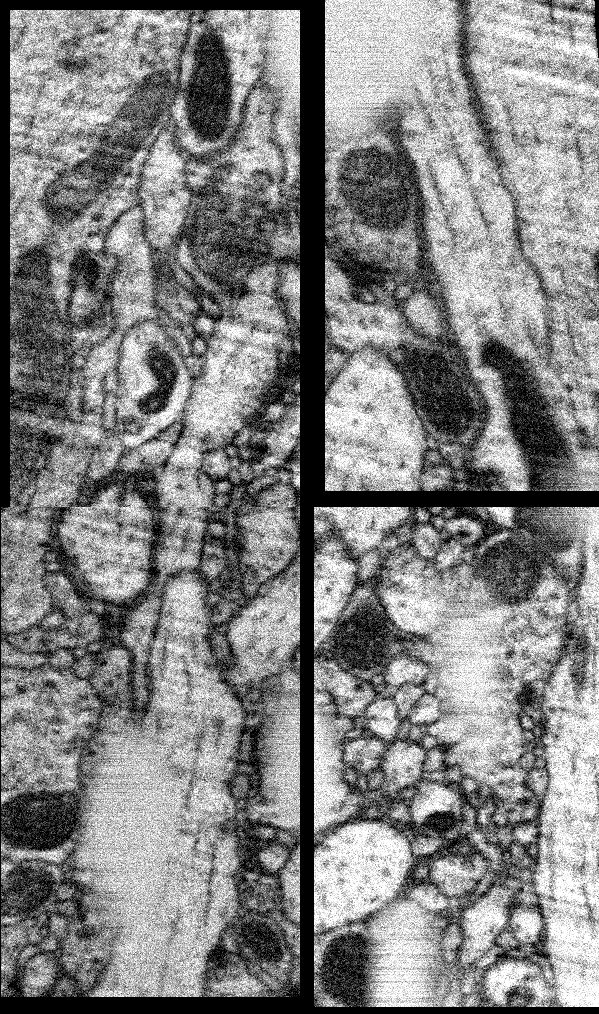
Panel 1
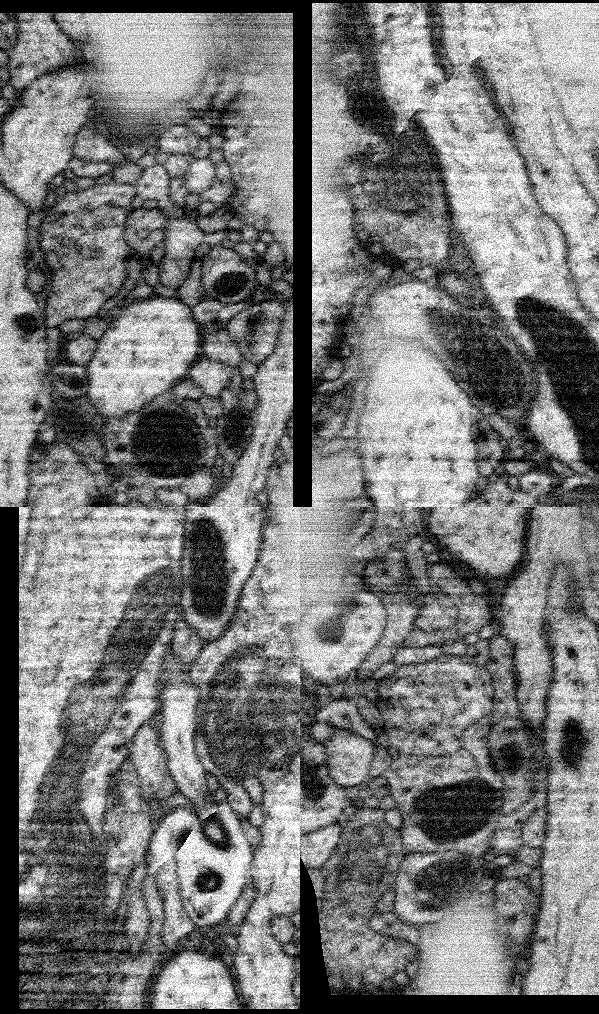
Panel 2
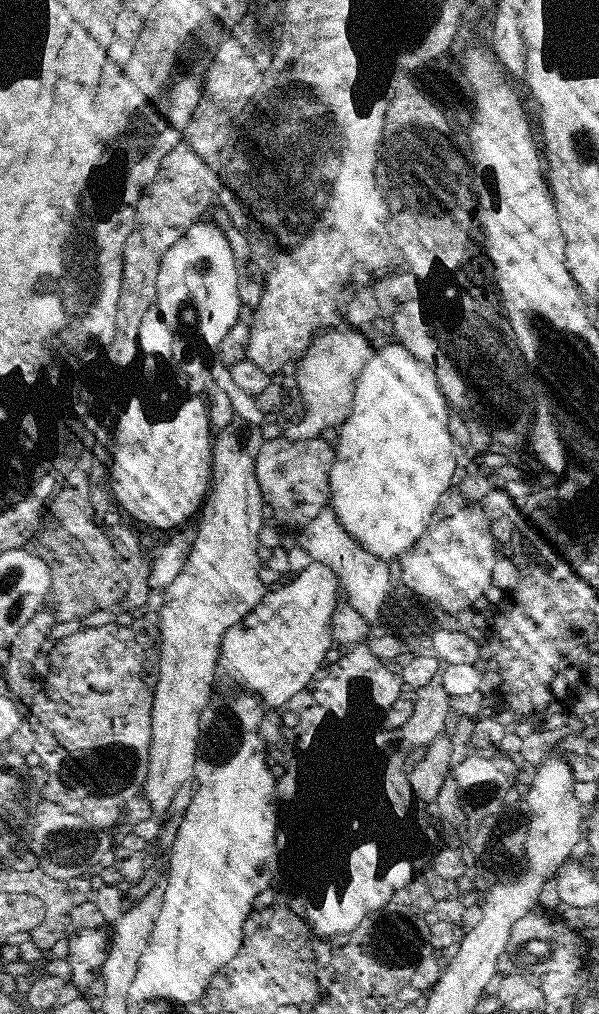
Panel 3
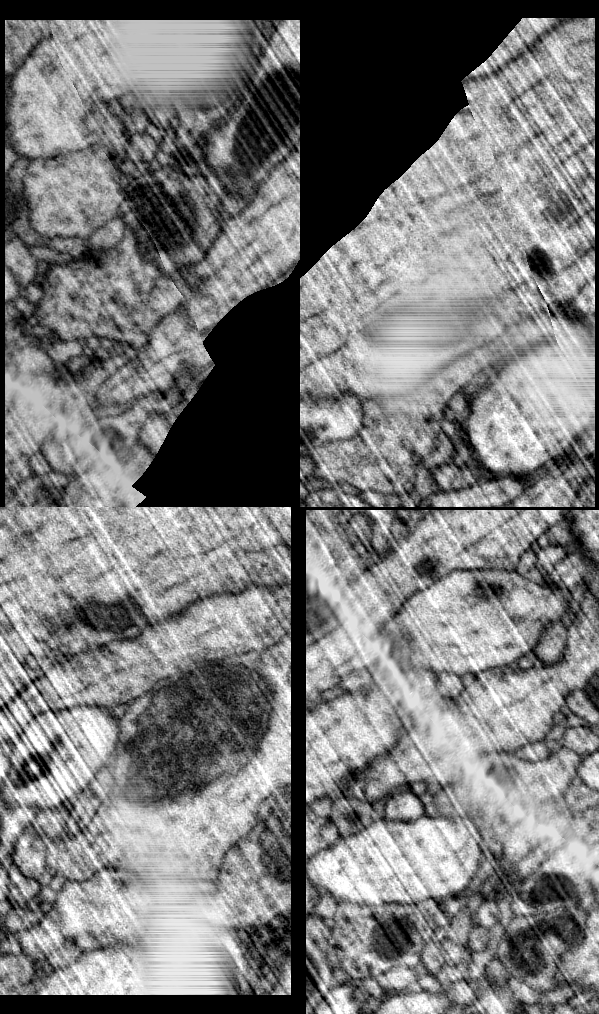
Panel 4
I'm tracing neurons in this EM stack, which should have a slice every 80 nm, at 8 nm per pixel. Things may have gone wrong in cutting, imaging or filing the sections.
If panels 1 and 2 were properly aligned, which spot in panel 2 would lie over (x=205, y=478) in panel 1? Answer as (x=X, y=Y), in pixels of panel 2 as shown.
(x=278, y=948)

